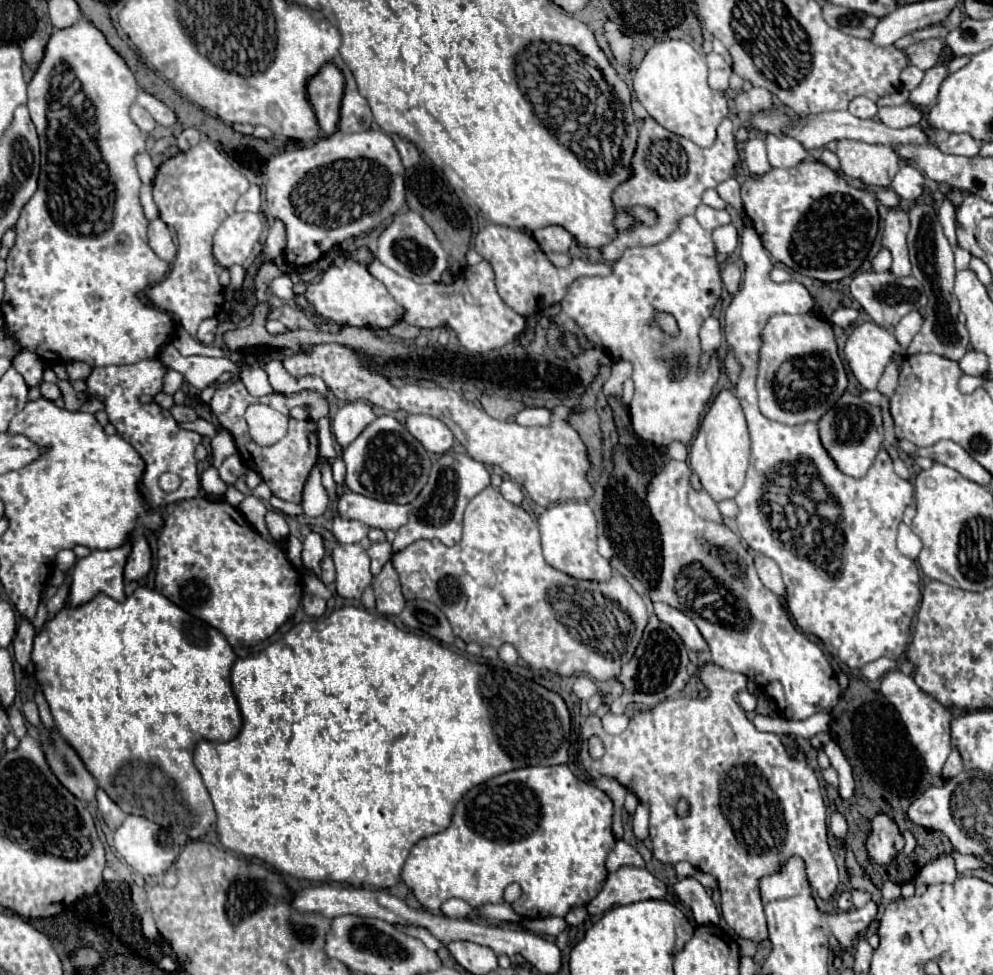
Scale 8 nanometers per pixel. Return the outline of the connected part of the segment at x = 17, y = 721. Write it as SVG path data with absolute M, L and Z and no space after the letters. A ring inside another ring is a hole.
M9 706L7 708L7 714L9 714L9 722L11 722L11 726L13 726L13 732L15 732L15 736L17 738L23 738L25 736L25 718L23 718L23 714L15 708L15 706Z

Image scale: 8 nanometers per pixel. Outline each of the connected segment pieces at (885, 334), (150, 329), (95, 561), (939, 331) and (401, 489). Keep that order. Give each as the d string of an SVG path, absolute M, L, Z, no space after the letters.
M863 322L847 338L843 352L859 384L865 390L875 390L885 366L895 352L901 352L901 346L889 330Z
M83 18L71 28L53 32L53 36L49 38L47 50L45 50L45 58L39 64L33 80L29 82L27 108L31 112L31 120L33 120L33 124L37 128L39 142L41 142L41 174L39 174L39 188L33 194L33 198L25 204L25 208L21 210L21 218L19 218L19 222L15 226L17 242L9 250L9 256L7 256L7 276L3 280L5 282L5 298L3 298L1 312L3 312L3 320L5 320L5 324L3 324L5 332L7 332L7 336L11 336L19 344L21 352L25 352L25 350L35 352L47 364L49 362L51 364L87 362L91 366L137 364L139 360L155 358L159 348L173 338L173 322L171 322L169 314L165 314L163 310L159 310L155 306L145 306L145 302L141 302L143 298L139 298L143 294L143 290L147 290L149 286L153 286L153 284L157 284L157 282L161 282L165 278L165 274L169 270L169 264L165 260L161 260L147 244L147 224L149 222L145 220L143 208L141 208L141 202L139 202L141 180L137 176L133 154L135 152L145 152L145 136L141 134L141 130L129 118L129 108L135 102L137 92L139 92L139 86L137 86L135 76L129 70L129 66L107 44L105 36L93 24L89 24Z
M125 544L115 550L93 550L87 558L77 560L73 572L71 572L71 590L69 590L69 608L77 608L89 600L93 600L97 594L105 594L117 602L125 600L123 592L123 566L129 556L129 546Z
M915 204L909 208L909 220L911 220L911 230L907 236L907 248L909 248L909 260L913 266L913 276L925 286L925 294L929 298L925 306L925 316L923 316L923 326L915 334L913 342L905 350L909 356L913 354L941 354L943 358L959 362L969 346L969 334L963 324L959 324L957 314L959 314L959 302L953 294L953 280L955 280L955 264L953 264L953 248L949 246L943 228L939 224L939 218L935 210L929 204Z
M379 416L375 422L371 422L357 436L357 440L343 450L343 460L347 464L345 484L349 490L395 504L411 504L423 490L431 470L427 450L419 442L415 444L409 430L405 430L405 426L393 416Z

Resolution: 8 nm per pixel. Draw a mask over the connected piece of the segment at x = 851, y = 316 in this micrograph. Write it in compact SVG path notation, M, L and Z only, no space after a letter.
M839 308L839 310L835 310L833 314L831 314L831 324L835 326L835 328L847 328L851 324L853 324L857 317L859 316L859 312L857 310L853 310L853 308Z

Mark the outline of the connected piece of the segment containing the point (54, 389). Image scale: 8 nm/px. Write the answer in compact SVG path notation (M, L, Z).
M43 382L43 384L39 386L39 390L41 390L41 394L43 394L47 400L51 400L51 402L55 402L57 398L61 398L61 390L59 390L59 386L57 386L55 382Z

